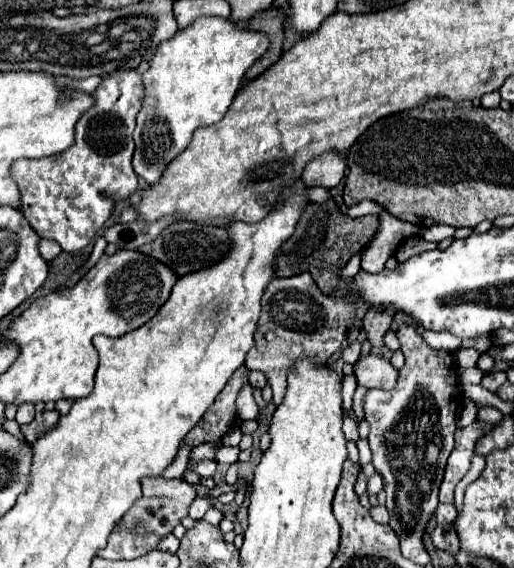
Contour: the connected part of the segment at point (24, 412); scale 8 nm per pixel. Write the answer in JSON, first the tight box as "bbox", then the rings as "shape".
{"bbox":[16,403,34,425],"shape":[[[24,403],[16,413],[16,421],[22,425],[22,423],[30,423],[32,419],[34,419],[34,405],[32,403]]]}

